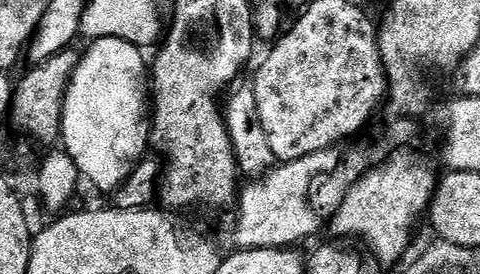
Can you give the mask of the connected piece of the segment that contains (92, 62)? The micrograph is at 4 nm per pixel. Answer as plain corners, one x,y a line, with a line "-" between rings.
123,38
94,40
88,46
65,95
61,140
78,173
99,191
113,194
141,163
145,147
151,144
147,60
145,64
142,49

